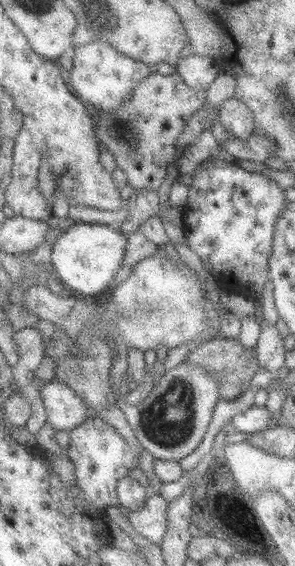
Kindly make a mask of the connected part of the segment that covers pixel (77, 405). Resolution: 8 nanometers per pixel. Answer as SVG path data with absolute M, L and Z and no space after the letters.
M53 380L46 382L41 391L55 430L71 432L89 420L87 400L69 384Z

